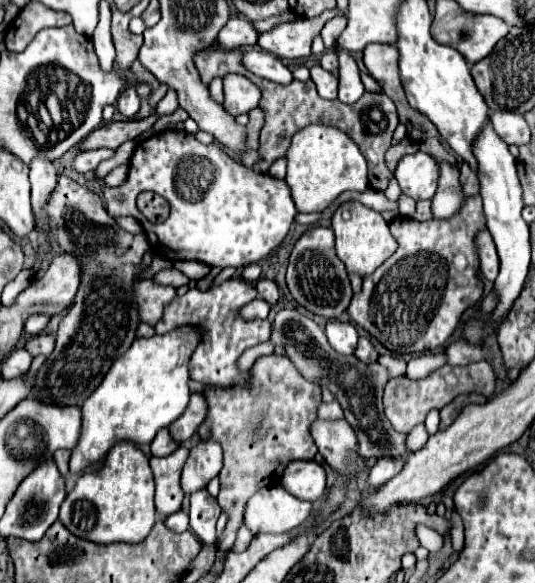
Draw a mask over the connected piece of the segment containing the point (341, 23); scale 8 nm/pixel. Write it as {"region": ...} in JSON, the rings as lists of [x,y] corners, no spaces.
{"region":[[[336,16],[324,25],[324,28],[320,32],[320,35],[326,49],[330,49],[334,46],[338,36],[340,36],[346,25],[347,19],[345,16]]]}

